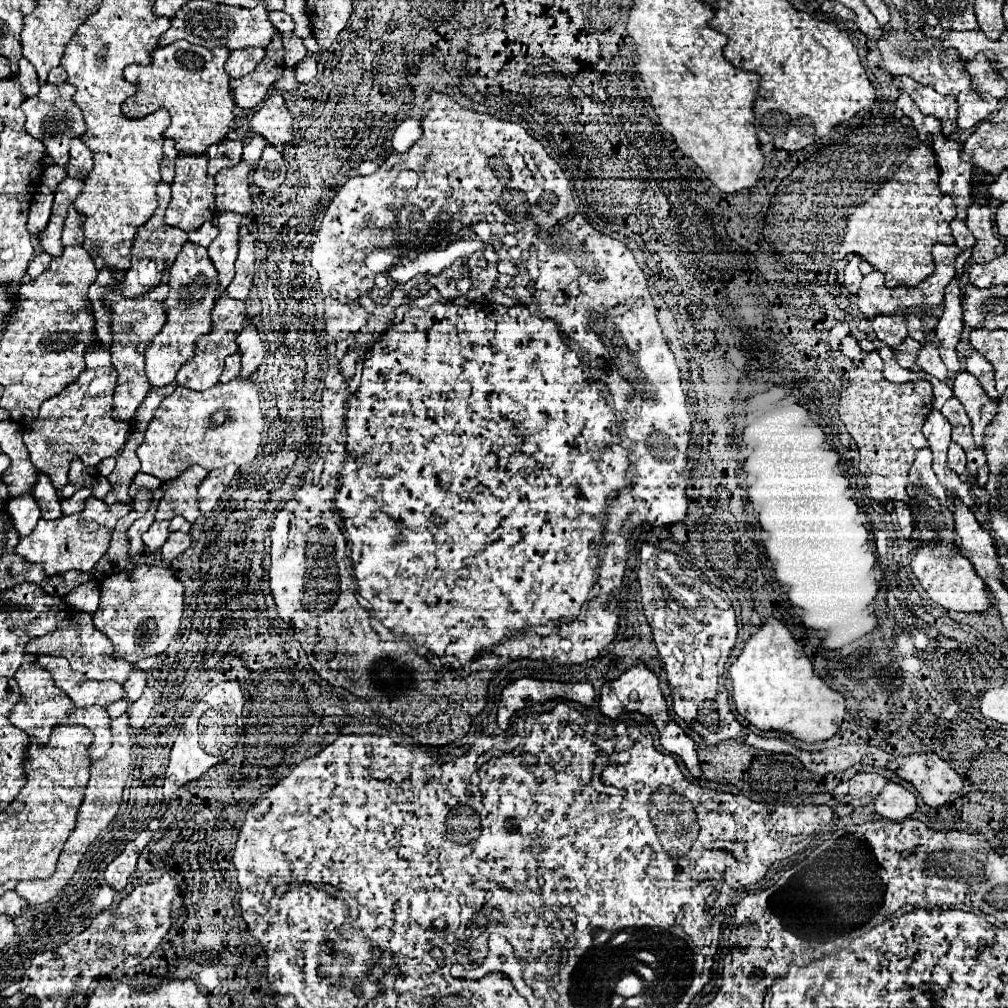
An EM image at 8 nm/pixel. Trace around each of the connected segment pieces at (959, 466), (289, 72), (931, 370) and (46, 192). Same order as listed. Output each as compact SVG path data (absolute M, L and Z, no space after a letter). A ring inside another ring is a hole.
M950 445L948 449L948 465L966 481L970 481L970 475L966 471L966 455L960 445Z
M284 67L284 73L282 73L282 77L274 83L274 89L278 89L278 91L294 91L294 89L298 89L298 81L296 81L296 77L294 77L294 69L290 69L290 67Z
M924 343L924 345L922 345L922 351L918 353L916 363L918 363L918 367L920 367L922 371L926 371L928 375L932 375L932 377L936 377L936 379L940 379L940 381L946 381L946 379L948 379L948 375L946 375L946 365L942 363L942 359L940 359L940 355L938 355L938 349L936 349L934 345Z
M40 185L30 205L30 217L28 217L28 231L32 235L36 235L38 231L42 231L42 227L46 227L46 221L50 219L50 207L52 207L52 191L46 185Z

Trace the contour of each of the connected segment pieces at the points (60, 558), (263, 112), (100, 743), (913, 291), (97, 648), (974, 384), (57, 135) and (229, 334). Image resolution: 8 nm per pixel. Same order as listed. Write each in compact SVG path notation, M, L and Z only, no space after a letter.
M92 499L88 501L86 509L80 513L64 515L54 521L40 519L36 529L30 535L22 537L14 551L18 551L18 555L22 555L30 563L44 563L44 571L48 577L62 575L70 569L76 569L82 573L90 571L98 563L98 559L108 551L108 543L116 527L116 521L122 519L126 513L130 513L130 509L132 507L124 503L106 505L100 499Z
M270 95L250 119L250 129L262 135L270 145L288 145L294 139L292 115L282 95Z
M24 663L16 675L14 675L20 691L22 691L22 701L18 701L14 705L14 709L10 711L10 721L12 725L16 725L18 729L22 729L26 735L34 735L40 743L46 743L46 739L50 737L50 731L54 727L54 723L78 723L88 727L94 733L94 745L90 749L90 757L92 761L100 759L112 745L112 734L110 729L111 719L105 707L100 705L92 705L90 707L76 707L72 703L72 699L66 697L64 691L60 691L54 685L52 675L42 669L38 663Z
M934 245L932 247L932 257L934 257L934 273L928 275L922 283L918 283L916 287L894 287L888 289L884 285L884 275L880 271L872 271L862 279L860 291L858 291L858 309L866 315L866 317L878 317L878 315L890 315L890 313L916 313L924 307L936 307L944 301L944 289L946 285L954 279L956 271L954 271L954 259L958 257L960 249L956 245Z
M70 611L68 617L58 625L54 633L48 633L44 637L36 637L26 645L28 653L34 655L60 655L66 657L68 663L76 673L82 675L82 679L92 679L92 681L104 681L112 679L116 683L124 683L132 671L132 665L128 661L118 661L112 657L112 643L106 635L102 635L94 625L92 625L92 615L80 613L80 611Z
M961 371L954 379L954 396L964 405L968 417L972 419L974 441L978 443L978 447L982 447L982 433L990 423L990 419L994 417L998 403L982 395L982 387L978 387L978 379L974 379L974 375Z
M66 81L60 83L60 85L42 85L40 87L40 93L34 95L34 97L28 97L24 103L22 103L22 111L26 113L28 121L26 121L26 131L34 137L34 139L40 139L48 151L48 155L54 159L54 163L58 163L60 167L66 167L68 163L68 145L70 145L70 139L74 137L80 137L84 131L86 131L86 125L84 125L84 117L82 117L82 111L80 107L74 103L72 95L74 95L74 87Z
M220 297L212 309L212 331L208 335L204 335L202 339L198 339L198 347L194 353L194 359L190 359L190 363L182 365L178 375L176 375L176 383L182 387L188 387L192 391L204 391L212 385L218 383L218 377L222 373L224 367L224 359L228 355L238 353L238 345L236 345L236 337L244 327L244 319L246 319L246 311L244 311L244 301L236 301L230 297Z

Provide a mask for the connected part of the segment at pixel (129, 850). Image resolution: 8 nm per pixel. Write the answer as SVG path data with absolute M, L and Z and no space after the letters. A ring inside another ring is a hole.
M138 835L132 843L126 845L126 849L108 865L104 877L106 877L106 883L110 887L114 887L116 891L122 891L128 883L128 877L132 875L134 867L136 867L136 861L138 861L138 855L144 851L148 843L148 835Z

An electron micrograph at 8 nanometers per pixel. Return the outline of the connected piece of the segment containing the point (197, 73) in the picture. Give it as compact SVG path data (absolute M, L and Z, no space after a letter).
M176 41L172 45L158 47L154 51L152 59L154 61L146 67L144 65L128 65L124 69L122 77L126 81L130 81L132 85L136 85L136 93L122 103L122 113L130 119L136 119L136 117L146 117L158 109L168 109L172 121L170 121L170 127L164 133L164 137L174 139L178 151L184 149L184 151L192 151L192 153L204 153L208 145L222 141L226 137L226 133L230 131L230 121L234 119L234 115L232 115L234 97L228 87L230 77L224 71L224 63L228 59L228 49L226 47L206 49L200 45L192 45L188 41Z

